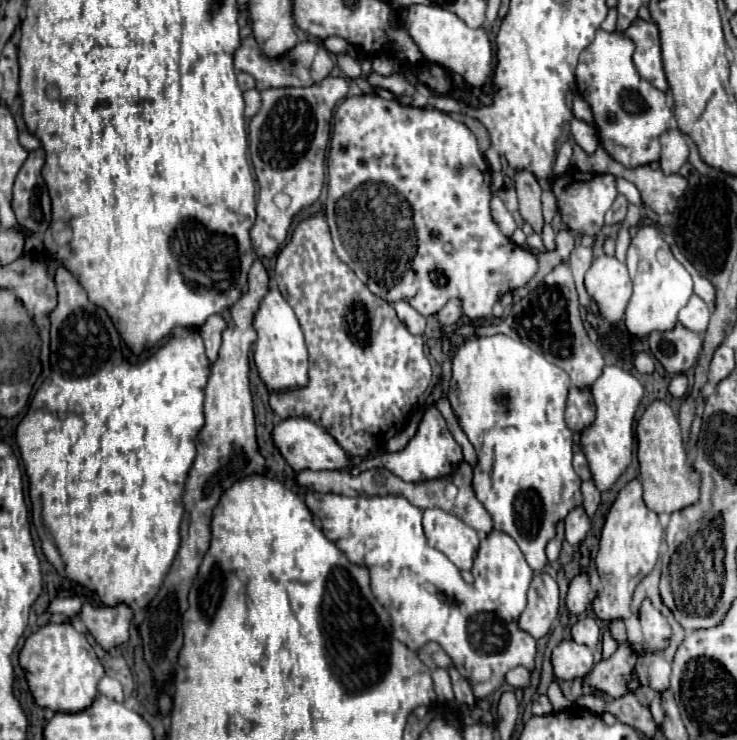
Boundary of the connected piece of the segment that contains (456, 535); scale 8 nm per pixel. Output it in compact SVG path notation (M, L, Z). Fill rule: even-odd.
M431 508L423 512L423 532L427 542L441 550L459 570L471 570L479 548L479 536L471 526L457 516Z

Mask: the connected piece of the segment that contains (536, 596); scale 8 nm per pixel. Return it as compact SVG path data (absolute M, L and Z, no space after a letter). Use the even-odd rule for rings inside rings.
M537 574L529 588L527 608L519 618L519 626L533 638L543 638L555 616L559 614L559 588L549 574Z

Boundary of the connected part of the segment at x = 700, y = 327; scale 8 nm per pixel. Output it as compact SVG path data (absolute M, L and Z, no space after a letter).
M693 294L691 300L687 302L687 306L679 312L679 322L687 330L693 330L693 332L699 332L699 334L707 330L709 318L711 318L711 310L697 294Z

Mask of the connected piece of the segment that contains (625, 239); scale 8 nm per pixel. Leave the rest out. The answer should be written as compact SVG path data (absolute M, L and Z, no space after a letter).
M621 228L621 230L619 230L619 236L617 236L617 258L619 258L621 262L625 262L625 252L627 252L629 240L631 240L629 230L623 232L623 228Z

